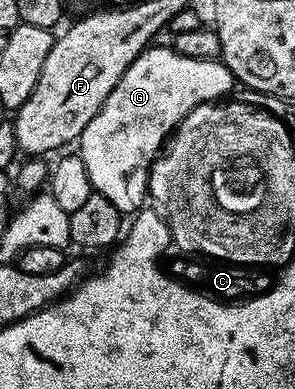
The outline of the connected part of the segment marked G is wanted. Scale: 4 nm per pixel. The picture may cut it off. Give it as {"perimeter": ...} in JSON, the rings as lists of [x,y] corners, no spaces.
{"perimeter":[[[148,46],[125,69],[121,81],[77,140],[77,153],[85,161],[92,192],[113,201],[121,213],[135,213],[144,206],[151,164],[182,119],[197,105],[230,96],[231,86],[237,83],[219,59],[181,57],[174,46],[155,46]]]}

